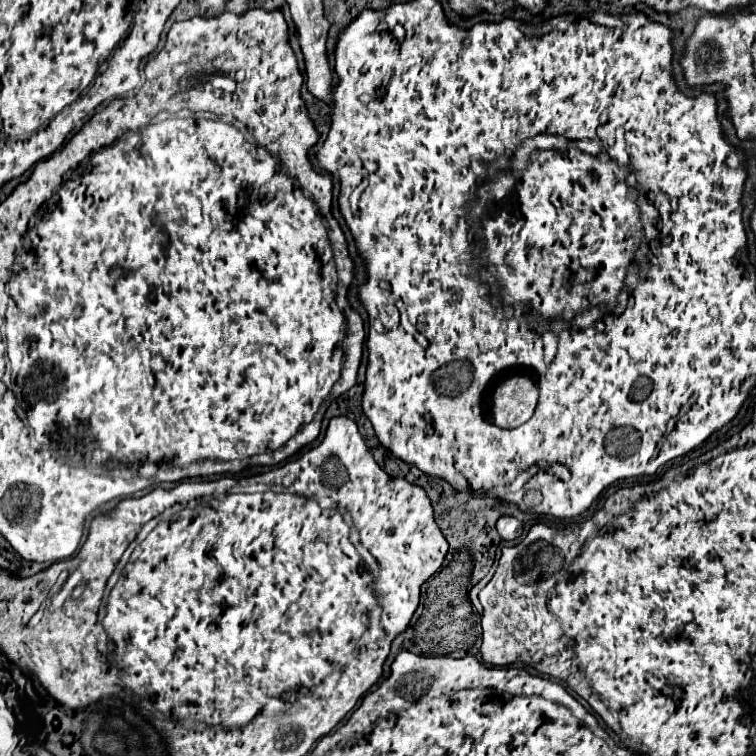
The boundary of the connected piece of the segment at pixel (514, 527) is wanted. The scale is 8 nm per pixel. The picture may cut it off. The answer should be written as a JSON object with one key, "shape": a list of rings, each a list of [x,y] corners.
{"shape":[[[503,515],[497,521],[497,531],[503,541],[515,541],[523,533],[523,523],[511,515]]]}

